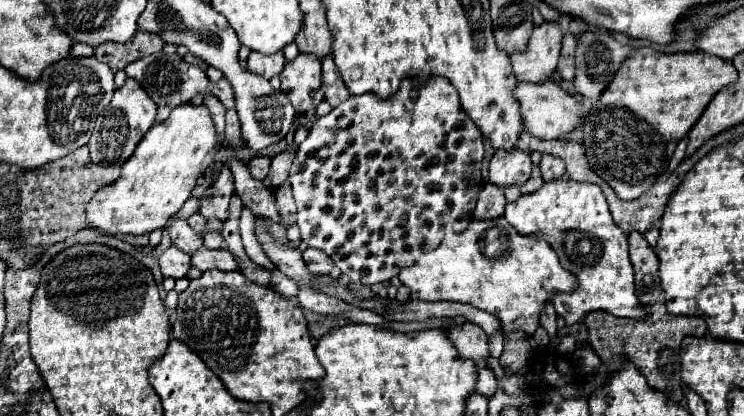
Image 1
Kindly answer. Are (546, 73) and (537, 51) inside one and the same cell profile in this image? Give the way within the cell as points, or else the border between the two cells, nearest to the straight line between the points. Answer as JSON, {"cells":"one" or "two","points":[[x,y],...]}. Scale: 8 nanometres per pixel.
{"cells":"one","points":[[546,62]]}

